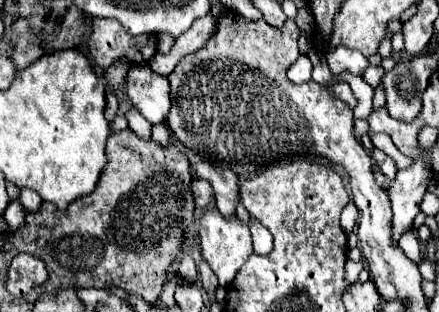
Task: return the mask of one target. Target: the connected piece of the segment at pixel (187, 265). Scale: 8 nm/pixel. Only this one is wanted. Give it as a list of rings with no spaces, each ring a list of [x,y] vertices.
[[[182,254],[182,258],[180,258],[180,274],[186,280],[196,280],[196,264],[194,264],[190,254]]]

